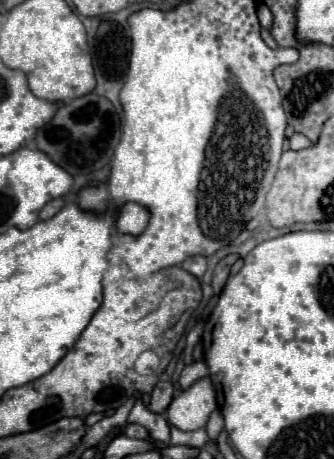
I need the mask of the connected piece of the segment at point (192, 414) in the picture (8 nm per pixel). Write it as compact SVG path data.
M210 378L196 380L188 390L182 390L172 398L166 408L166 420L180 430L204 428L210 412L216 410L216 394Z

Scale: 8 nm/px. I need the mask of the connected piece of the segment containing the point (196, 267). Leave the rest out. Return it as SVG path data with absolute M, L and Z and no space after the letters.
M190 256L182 262L182 268L188 270L190 274L194 274L196 278L202 278L202 274L206 272L206 258L204 256Z

